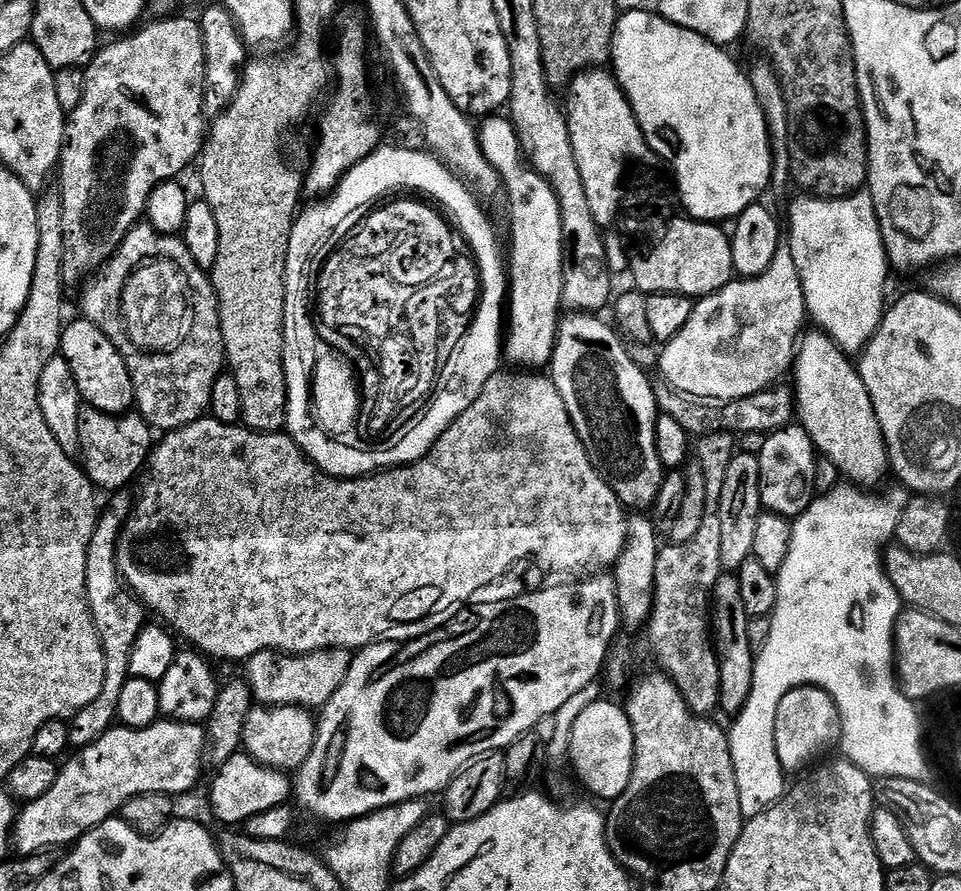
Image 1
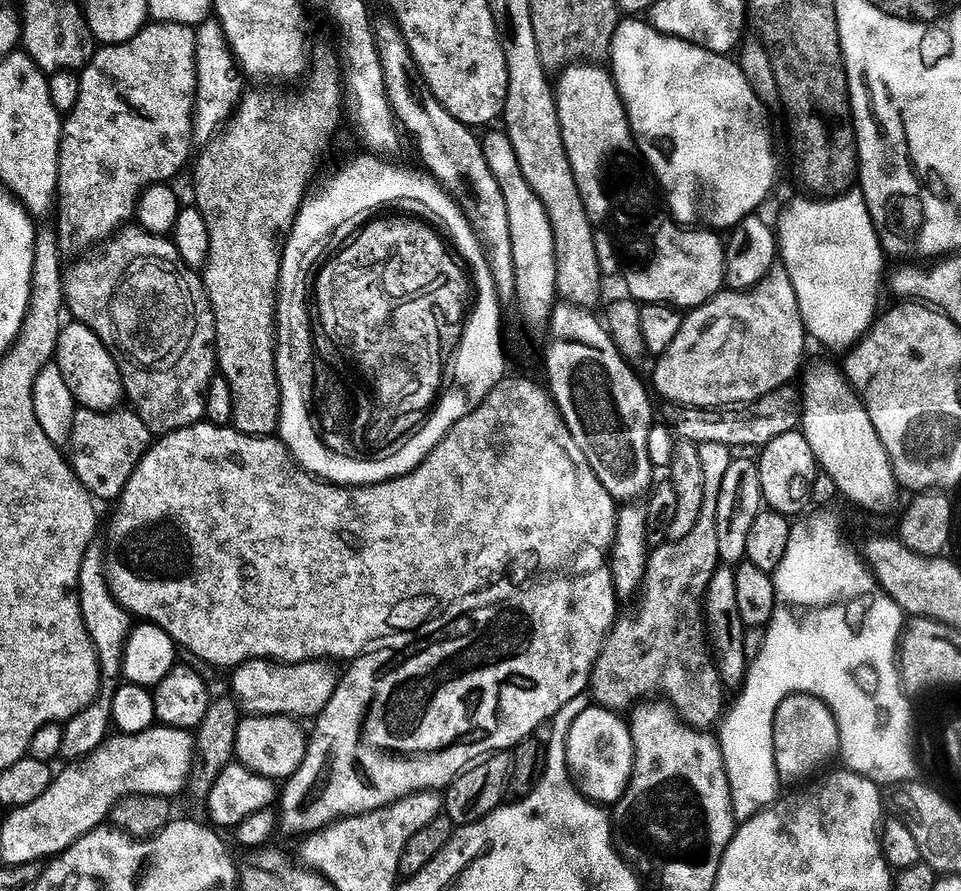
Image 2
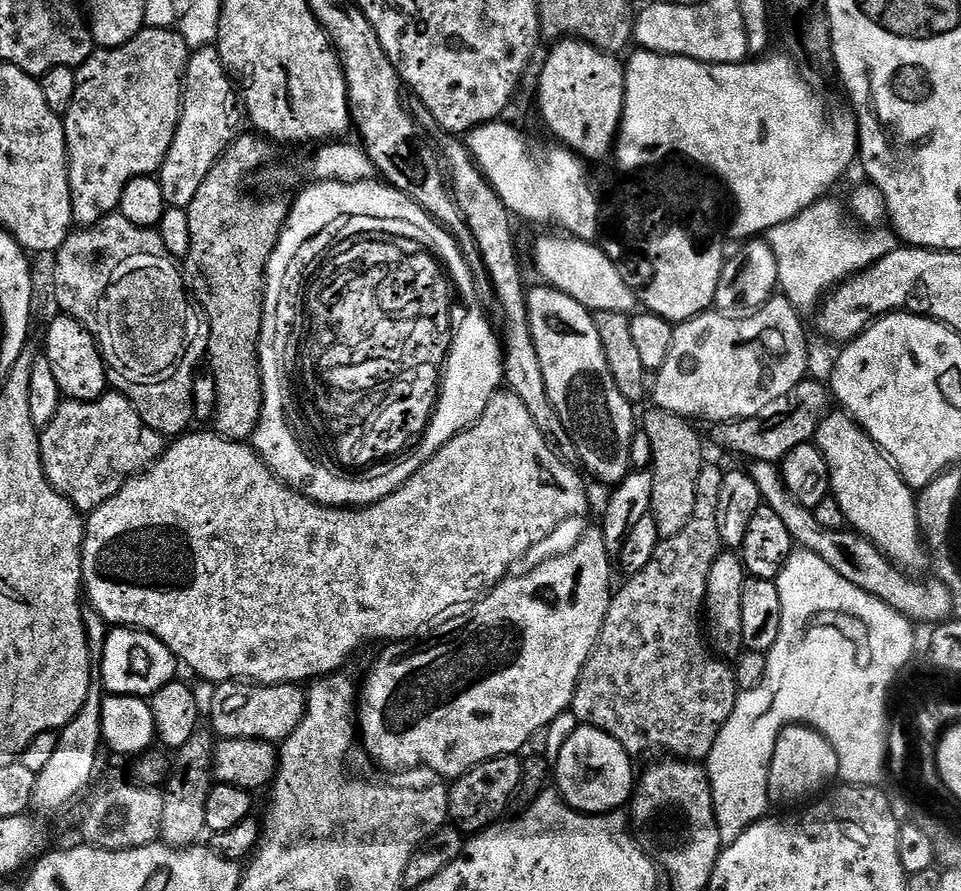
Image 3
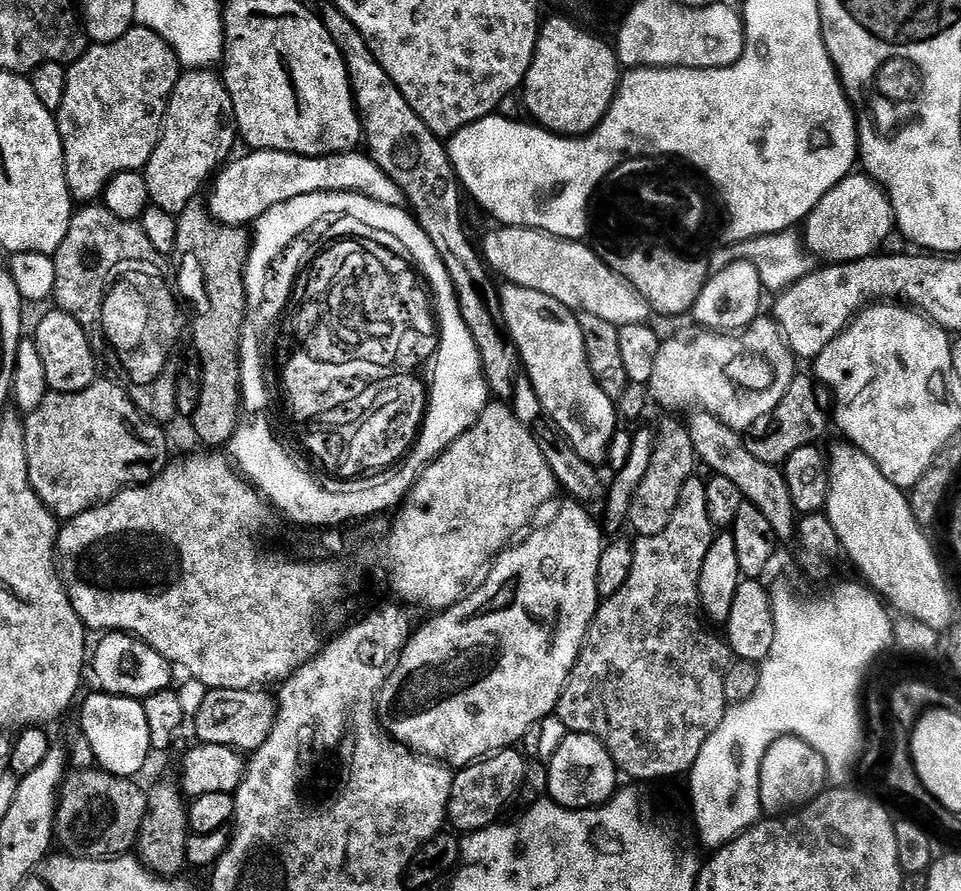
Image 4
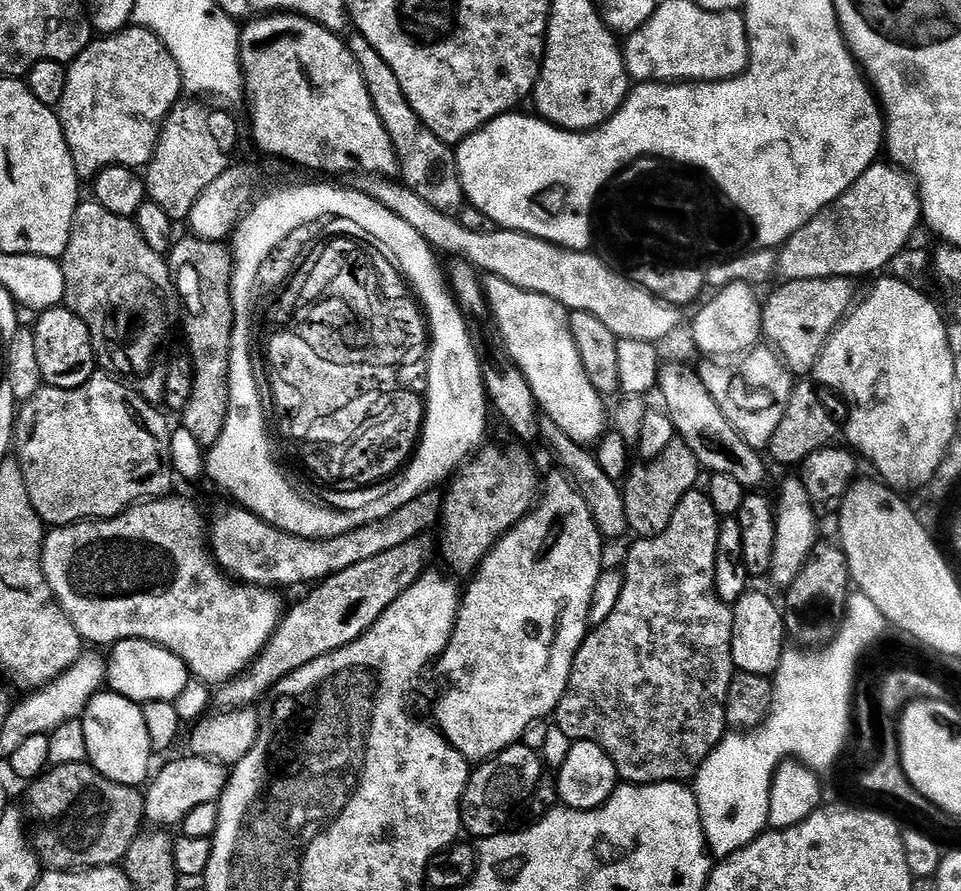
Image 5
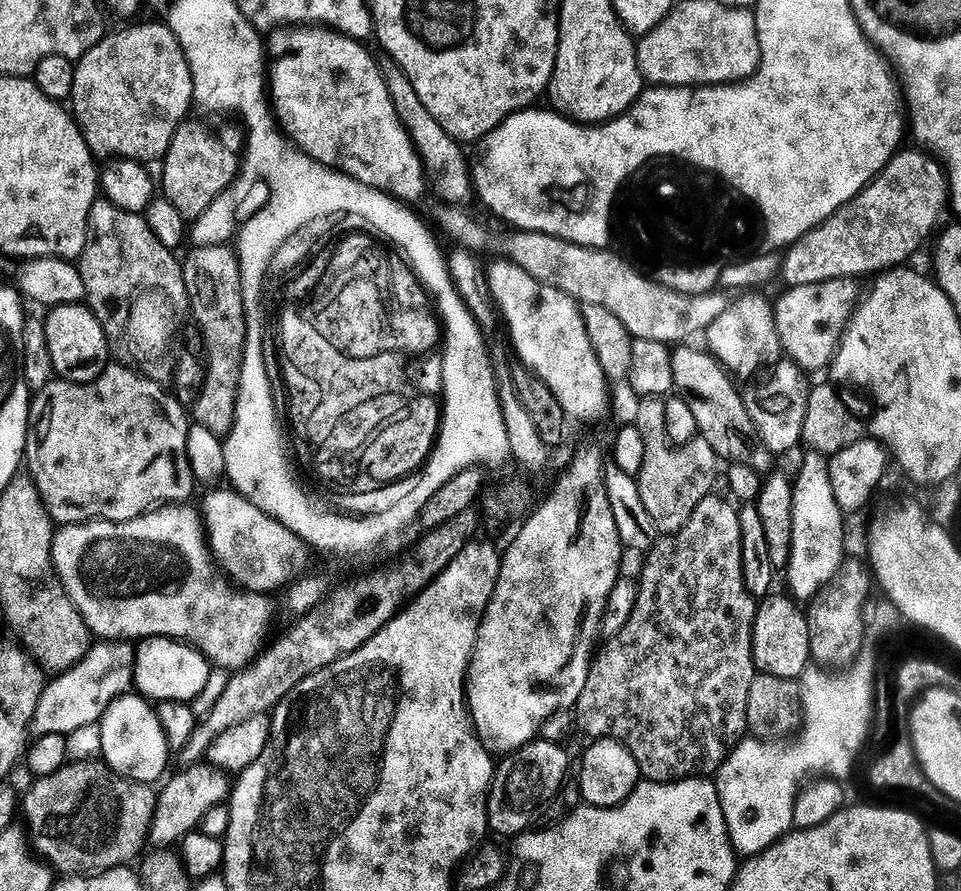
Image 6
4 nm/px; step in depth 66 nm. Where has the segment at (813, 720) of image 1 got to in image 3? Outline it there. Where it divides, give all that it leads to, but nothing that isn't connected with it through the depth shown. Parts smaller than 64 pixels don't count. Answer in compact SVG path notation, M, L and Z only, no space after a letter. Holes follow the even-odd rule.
M799 722L785 725L775 742L771 768L768 771L767 792L773 804L798 802L832 780L840 771L837 752L831 742L811 725Z

